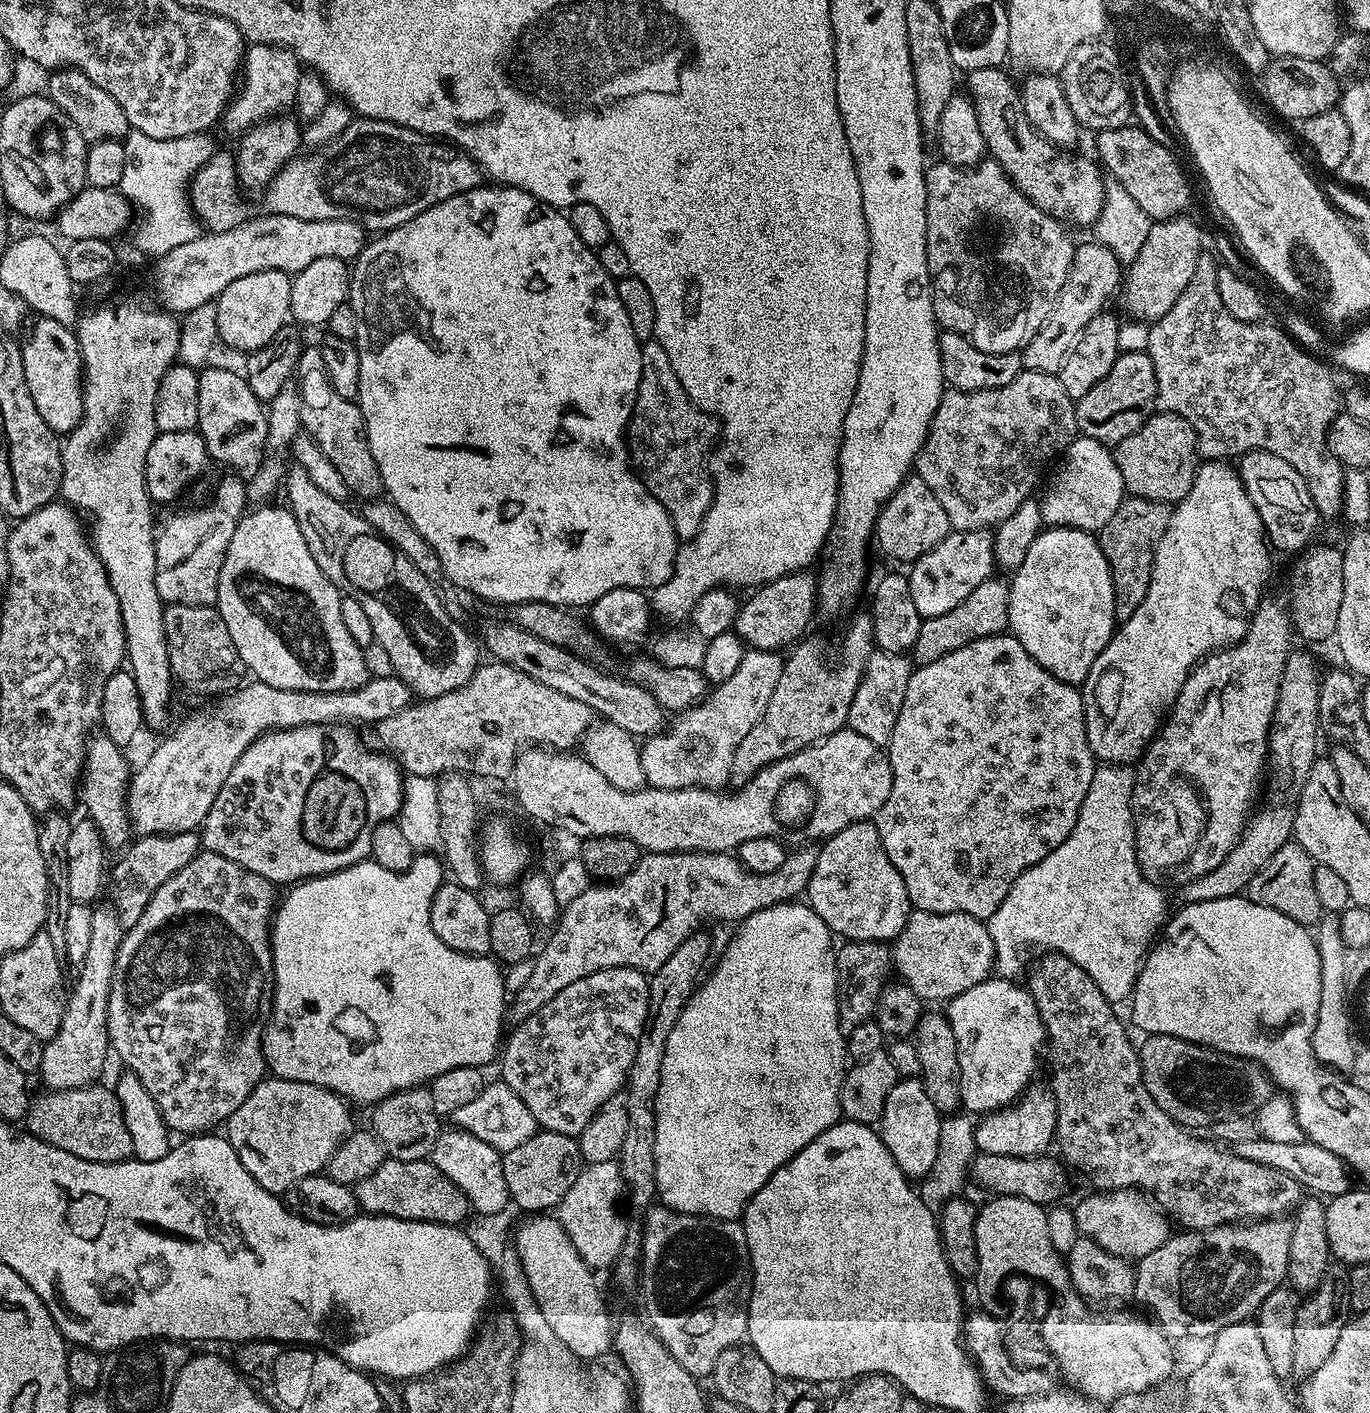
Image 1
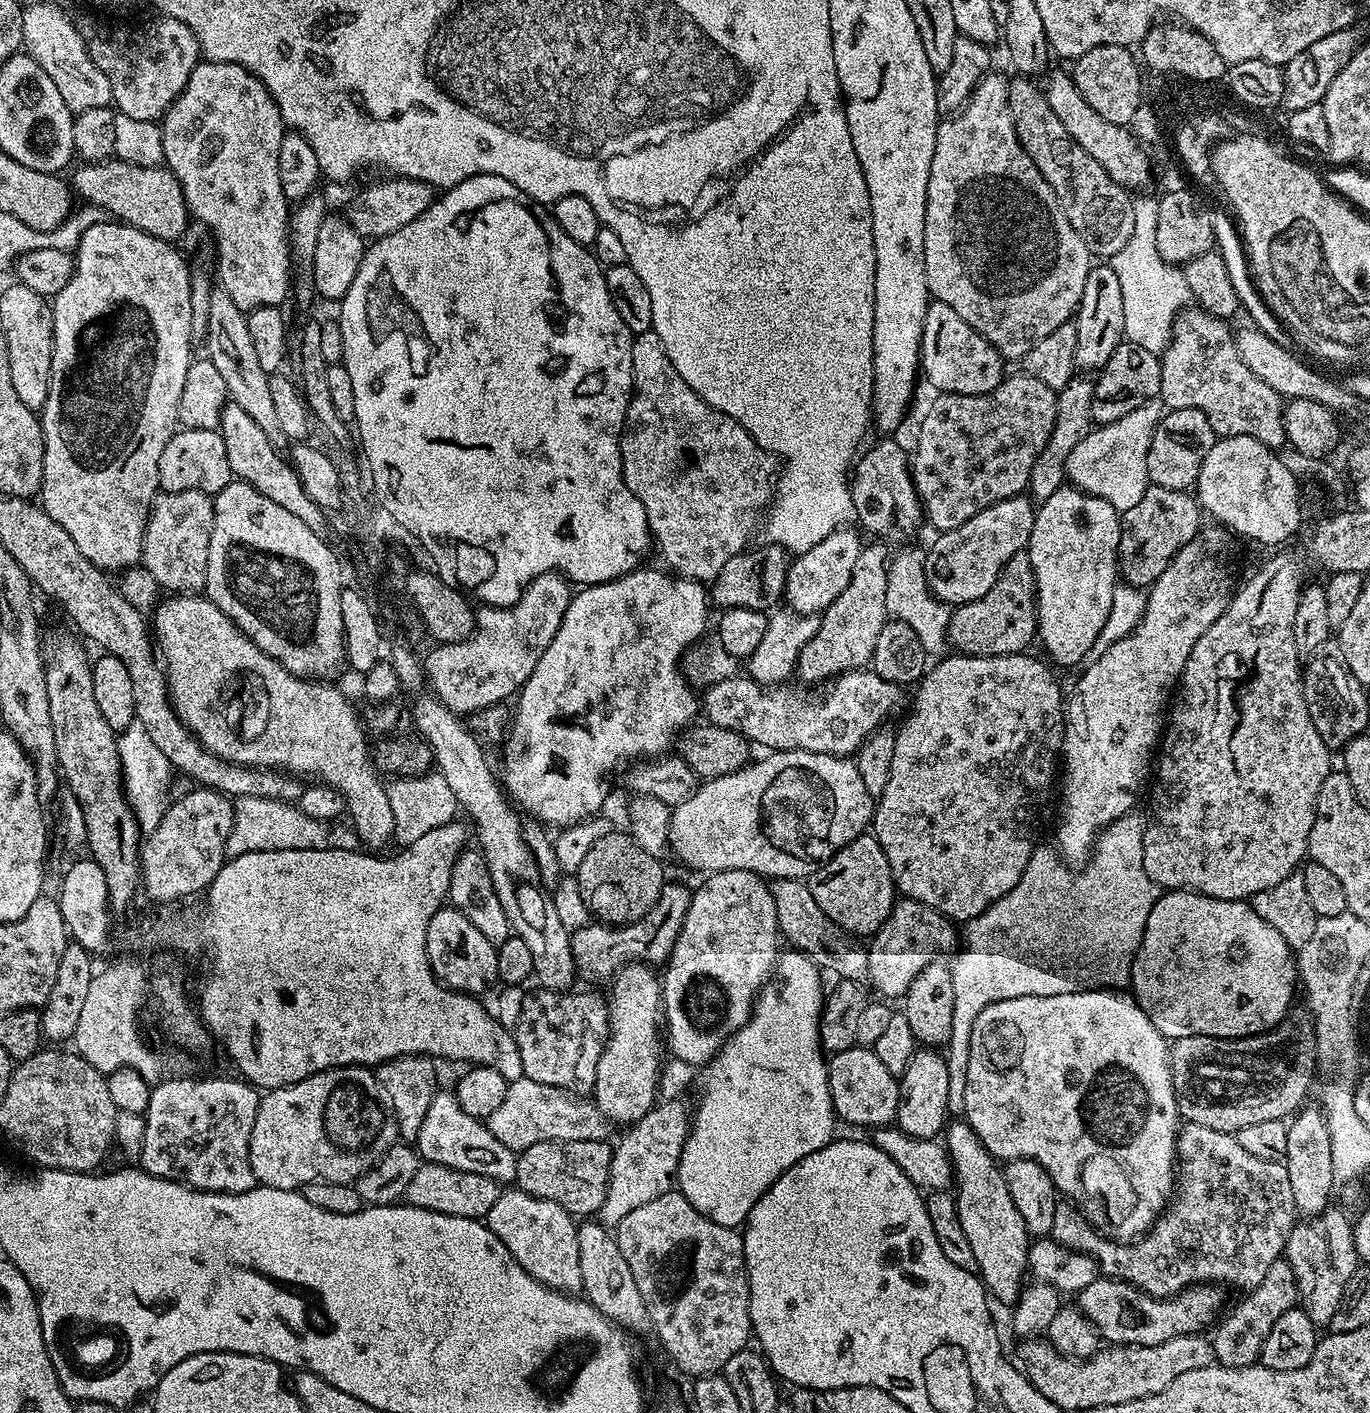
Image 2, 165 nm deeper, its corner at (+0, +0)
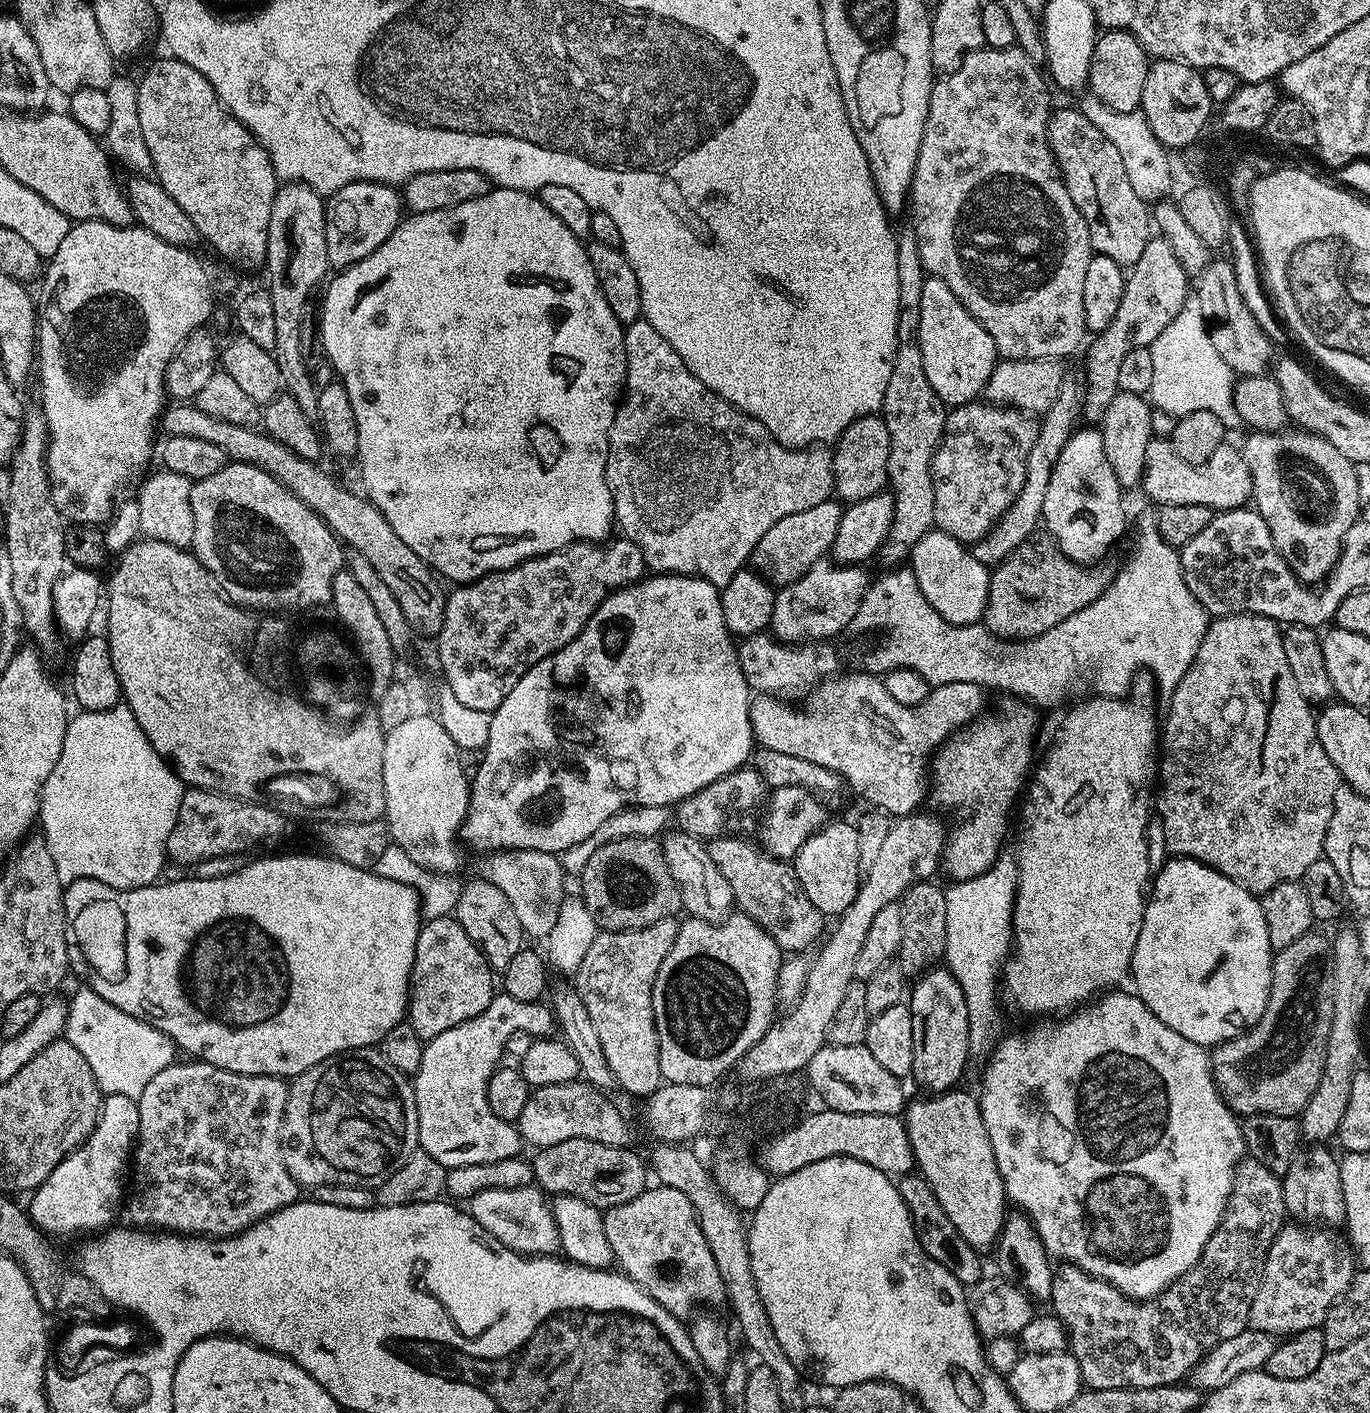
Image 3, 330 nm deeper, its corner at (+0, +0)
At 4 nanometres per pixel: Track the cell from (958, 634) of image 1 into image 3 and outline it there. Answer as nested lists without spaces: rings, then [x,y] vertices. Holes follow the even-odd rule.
[[[1046,530],[1027,536],[1014,551],[995,565],[988,577],[988,601],[982,623],[993,636],[1004,642],[1031,640],[1046,630],[1058,626],[1070,614],[1090,606],[1109,588],[1114,579],[1114,568],[1108,562],[1088,567],[1075,564],[1056,545]]]

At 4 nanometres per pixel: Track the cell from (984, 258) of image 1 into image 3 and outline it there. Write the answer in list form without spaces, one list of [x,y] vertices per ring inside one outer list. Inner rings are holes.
[[[985,46],[973,52],[967,52],[958,70],[941,75],[933,83],[930,106],[926,114],[926,126],[922,130],[922,146],[918,150],[912,175],[910,212],[912,208],[912,216],[916,219],[914,227],[918,254],[922,258],[925,273],[928,276],[942,278],[942,282],[946,282],[946,286],[954,290],[958,302],[962,302],[962,306],[966,306],[966,310],[970,310],[970,314],[974,314],[974,318],[982,322],[986,334],[994,338],[996,351],[1005,360],[1033,360],[1034,358],[1060,360],[1065,358],[1064,356],[1074,355],[1076,351],[1079,353],[1086,340],[1082,289],[1086,283],[1086,269],[1090,267],[1094,253],[1090,242],[1090,230],[1078,206],[1074,206],[1074,201],[1070,199],[1064,179],[1060,176],[1060,167],[1056,164],[1048,141],[1048,118],[1053,104],[1048,97],[1049,81],[1042,68],[1040,73],[1040,68],[1041,65],[1037,61],[1031,60],[1021,48],[1015,46],[1010,48]]]

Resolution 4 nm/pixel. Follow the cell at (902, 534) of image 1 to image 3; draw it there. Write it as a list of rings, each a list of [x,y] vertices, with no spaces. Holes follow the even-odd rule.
[[[883,415],[860,416],[840,437],[832,448],[832,469],[834,470],[834,492],[841,501],[851,502],[870,498],[875,492],[885,491],[888,484],[888,463],[890,462],[890,430],[886,430]]]

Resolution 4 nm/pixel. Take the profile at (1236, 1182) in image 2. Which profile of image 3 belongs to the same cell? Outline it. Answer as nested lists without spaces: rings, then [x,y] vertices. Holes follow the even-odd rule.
[[[1245,1158],[1236,1166],[1232,1193],[1219,1226],[1204,1247],[1199,1262],[1159,1296],[1137,1302],[1112,1284],[1099,1280],[1077,1264],[1061,1263],[1052,1273],[1051,1311],[1064,1324],[1066,1344],[1078,1362],[1080,1379],[1088,1388],[1153,1388],[1179,1384],[1191,1377],[1196,1363],[1205,1353],[1227,1338],[1247,1331],[1250,1308],[1261,1285],[1266,1254],[1286,1223],[1281,1177],[1262,1164]]]

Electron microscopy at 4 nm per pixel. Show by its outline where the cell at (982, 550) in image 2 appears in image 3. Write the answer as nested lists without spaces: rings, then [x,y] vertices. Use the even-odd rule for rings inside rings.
[[[1072,374],[1065,375],[1062,390],[1058,390],[1058,398],[1054,398],[1054,406],[1050,406],[1050,410],[1042,413],[1042,419],[1039,421],[1040,433],[1038,438],[1034,438],[1034,450],[1030,450],[1026,482],[1022,486],[1020,496],[1013,502],[1011,508],[1008,509],[1008,513],[1000,519],[999,524],[992,529],[991,533],[985,536],[984,539],[977,540],[974,545],[976,557],[983,564],[989,566],[999,564],[1030,533],[1037,531],[1042,520],[1044,503],[1046,502],[1046,486],[1050,486],[1050,474],[1054,474],[1054,462],[1058,462],[1058,454],[1062,450],[1062,446],[1066,446],[1066,442],[1071,438],[1072,433],[1076,431],[1082,416],[1083,406],[1083,383],[1079,379],[1076,381]]]

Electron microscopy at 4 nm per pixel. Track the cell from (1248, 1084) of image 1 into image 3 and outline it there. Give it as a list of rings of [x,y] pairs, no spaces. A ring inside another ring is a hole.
[[[1319,931],[1307,932],[1298,942],[1290,942],[1290,946],[1279,949],[1275,953],[1272,962],[1272,992],[1268,996],[1268,1005],[1262,1014],[1262,1018],[1254,1027],[1243,1032],[1240,1036],[1235,1036],[1232,1040],[1224,1040],[1211,1049],[1210,1059],[1212,1062],[1212,1077],[1216,1083],[1216,1089],[1220,1091],[1220,1096],[1228,1104],[1228,1109],[1235,1112],[1237,1117],[1247,1118],[1252,1115],[1278,1115],[1299,1117],[1303,1112],[1306,1102],[1310,1102],[1310,1094],[1318,1090],[1318,1080],[1322,1078],[1322,1066],[1326,1062],[1326,1048],[1330,1038],[1330,1026],[1334,1022],[1334,969],[1332,969],[1333,945],[1324,936],[1319,936]]]

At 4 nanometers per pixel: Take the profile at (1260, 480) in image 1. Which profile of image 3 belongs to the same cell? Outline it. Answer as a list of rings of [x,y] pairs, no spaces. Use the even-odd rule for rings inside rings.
[[[1154,438],[1146,446],[1142,489],[1156,506],[1206,506],[1213,510],[1245,507],[1252,500],[1250,466],[1246,466],[1243,451],[1231,448],[1230,444],[1221,444],[1206,462],[1191,464],[1178,458],[1171,439]]]

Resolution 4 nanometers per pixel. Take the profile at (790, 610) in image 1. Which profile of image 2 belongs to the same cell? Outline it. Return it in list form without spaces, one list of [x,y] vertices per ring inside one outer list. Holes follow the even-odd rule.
[[[851,527],[836,528],[834,534],[828,534],[818,542],[818,546],[810,546],[810,550],[799,553],[789,563],[788,573],[785,576],[783,599],[788,600],[787,607],[803,616],[814,616],[825,612],[850,586],[850,574],[854,574],[854,562],[858,562],[858,554],[862,547],[861,533],[851,532]],[[860,535],[860,536],[859,536]]]

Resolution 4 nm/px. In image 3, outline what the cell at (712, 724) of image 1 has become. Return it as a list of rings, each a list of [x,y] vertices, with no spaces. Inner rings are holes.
[[[819,562],[792,583],[783,585],[777,591],[774,602],[771,635],[790,644],[824,642],[829,638],[836,638],[832,636],[847,629],[866,599],[870,581],[864,570],[860,566]]]

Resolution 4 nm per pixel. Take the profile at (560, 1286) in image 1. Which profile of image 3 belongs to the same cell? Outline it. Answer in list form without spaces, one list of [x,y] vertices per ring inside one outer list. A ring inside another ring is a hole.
[[[539,1187],[514,1190],[482,1190],[466,1202],[468,1215],[473,1216],[502,1246],[522,1256],[550,1256],[560,1252],[558,1226],[554,1222],[551,1203]]]

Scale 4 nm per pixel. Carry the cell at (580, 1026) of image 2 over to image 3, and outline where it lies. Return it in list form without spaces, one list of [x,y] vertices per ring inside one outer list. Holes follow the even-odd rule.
[[[493,995],[490,1006],[482,1010],[470,1026],[461,1026],[442,1030],[433,1040],[427,1041],[422,1054],[422,1062],[414,1073],[414,1087],[416,1089],[416,1105],[418,1106],[418,1138],[419,1147],[430,1158],[434,1158],[444,1168],[458,1166],[474,1166],[482,1162],[502,1162],[502,1158],[514,1158],[521,1155],[522,1141],[520,1129],[511,1120],[498,1118],[494,1110],[490,1110],[490,1102],[486,1098],[486,1090],[490,1078],[495,1074],[500,1059],[505,1059],[505,1044],[510,1034],[523,1031],[533,1038],[544,1038],[554,1028],[552,1009],[547,1003],[518,1002],[509,1000],[507,995]]]

